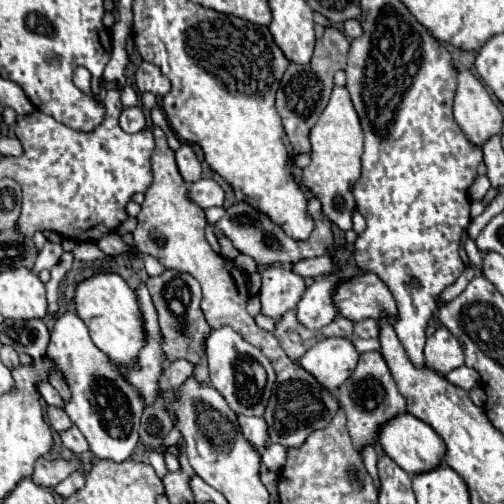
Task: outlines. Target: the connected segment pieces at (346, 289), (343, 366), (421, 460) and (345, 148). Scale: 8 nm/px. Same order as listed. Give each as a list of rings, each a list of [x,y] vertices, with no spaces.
[[[361,272],[353,278],[341,280],[335,288],[333,302],[337,312],[353,322],[379,318],[381,312],[393,320],[397,314],[397,306],[389,288],[379,280],[379,276],[371,272]]]
[[[327,338],[307,350],[299,364],[323,384],[329,392],[337,390],[353,372],[357,364],[357,350],[351,340],[345,338]]]
[[[403,412],[403,414],[393,416],[391,420],[383,422],[377,432],[377,444],[391,460],[395,460],[409,474],[427,472],[427,470],[439,466],[443,462],[443,454],[445,454],[445,444],[437,436],[437,432],[429,424],[411,416],[409,412]]]
[[[335,86],[327,108],[321,112],[315,128],[309,132],[311,140],[311,164],[303,170],[303,186],[309,188],[315,198],[321,200],[325,216],[337,224],[341,230],[349,230],[351,210],[355,208],[353,184],[361,174],[361,154],[363,154],[363,132],[359,116],[351,104],[345,86]]]

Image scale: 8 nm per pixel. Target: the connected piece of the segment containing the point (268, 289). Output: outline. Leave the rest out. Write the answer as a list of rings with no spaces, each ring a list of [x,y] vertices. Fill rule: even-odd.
[[[267,266],[263,272],[263,286],[259,292],[261,314],[269,318],[281,318],[287,310],[293,310],[305,292],[301,276],[287,266]]]

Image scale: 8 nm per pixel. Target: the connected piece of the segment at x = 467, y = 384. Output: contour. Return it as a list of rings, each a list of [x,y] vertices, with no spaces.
[[[459,366],[455,370],[451,370],[447,376],[445,376],[451,384],[463,388],[463,390],[471,390],[475,386],[479,386],[479,372],[475,372],[473,368],[467,368],[467,366]]]

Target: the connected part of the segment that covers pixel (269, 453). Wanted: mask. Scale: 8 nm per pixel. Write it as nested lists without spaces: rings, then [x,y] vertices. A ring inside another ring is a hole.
[[[269,444],[265,448],[261,460],[271,472],[279,472],[283,468],[283,464],[285,464],[285,456],[287,456],[287,450],[281,444]]]

